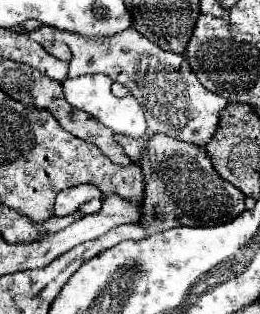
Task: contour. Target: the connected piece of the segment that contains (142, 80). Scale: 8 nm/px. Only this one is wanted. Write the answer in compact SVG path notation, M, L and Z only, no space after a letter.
M43 26L31 32L29 38L33 38L39 44L47 40L65 42L73 52L73 58L69 62L69 78L101 72L101 74L111 76L113 82L119 82L131 90L131 94L137 98L137 102L145 110L147 134L137 140L117 136L117 142L123 146L131 162L137 162L137 164L141 162L141 150L145 150L145 144L149 144L149 138L153 138L153 134L169 134L177 140L205 148L211 142L213 134L217 132L221 110L225 110L225 106L229 104L223 96L209 92L199 82L199 78L193 74L183 54L173 54L173 52L163 50L161 46L153 44L151 40L147 40L143 34L139 34L133 28L121 34L115 34L113 38L95 40L95 38L81 38L79 34L69 34L65 30Z

